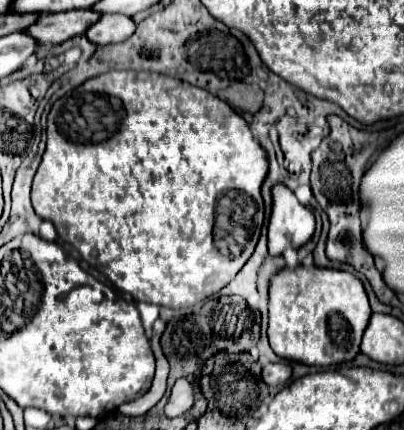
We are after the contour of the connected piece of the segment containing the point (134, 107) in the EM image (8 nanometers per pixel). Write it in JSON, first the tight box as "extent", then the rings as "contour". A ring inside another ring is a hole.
{"extent":[31,72,267,308],"contour":[[[107,72],[101,76],[95,76],[91,80],[85,80],[79,88],[67,92],[63,98],[59,98],[49,116],[47,116],[47,150],[43,154],[43,160],[39,164],[39,170],[33,180],[31,190],[31,204],[39,218],[47,218],[57,228],[57,234],[61,240],[73,244],[83,260],[97,266],[111,284],[123,292],[129,294],[137,302],[149,302],[157,306],[167,308],[191,308],[197,302],[209,298],[211,294],[219,292],[223,286],[227,286],[233,276],[239,272],[241,262],[227,262],[225,256],[219,254],[219,250],[213,244],[213,208],[217,202],[217,196],[225,190],[243,190],[247,196],[255,198],[261,196],[259,188],[263,184],[263,178],[267,174],[267,156],[259,142],[251,138],[251,130],[247,122],[223,100],[209,94],[203,88],[197,88],[189,82],[163,76],[157,72]]]}

